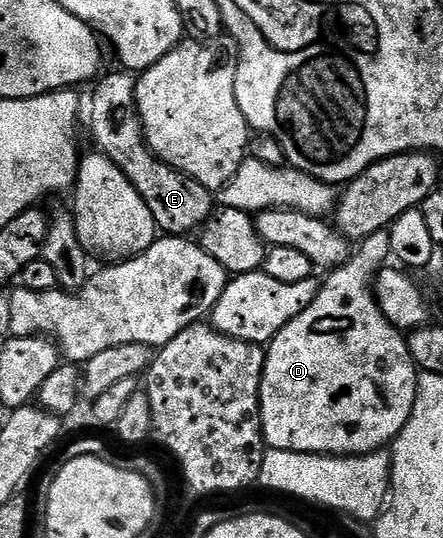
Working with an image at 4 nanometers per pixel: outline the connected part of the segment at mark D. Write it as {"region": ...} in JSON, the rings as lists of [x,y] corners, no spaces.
{"region":[[[390,230],[370,233],[370,237],[359,240],[358,246],[348,256],[348,260],[341,267],[335,268],[327,280],[321,282],[320,291],[314,301],[294,321],[290,321],[267,344],[264,356],[264,372],[260,386],[260,428],[264,434],[265,444],[273,451],[293,451],[294,453],[310,453],[311,455],[369,455],[372,451],[387,448],[396,434],[404,428],[410,413],[414,409],[416,400],[416,380],[418,368],[408,348],[408,340],[399,327],[395,327],[386,316],[376,300],[374,284],[376,274],[385,266],[386,260],[392,255],[390,245]]]}

